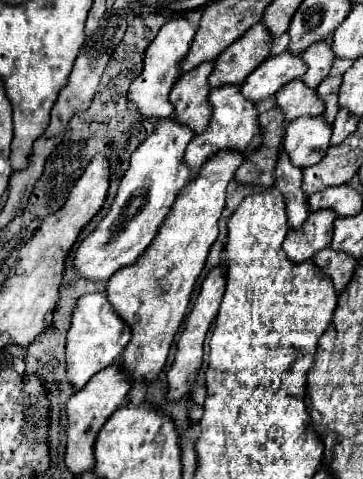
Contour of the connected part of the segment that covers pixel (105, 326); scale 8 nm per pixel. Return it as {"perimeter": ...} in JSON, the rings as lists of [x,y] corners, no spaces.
{"perimeter":[[[85,294],[77,300],[73,316],[71,316],[71,328],[67,332],[67,346],[65,346],[65,358],[67,358],[67,382],[77,392],[83,388],[85,382],[89,382],[97,372],[117,362],[123,348],[127,346],[131,338],[129,326],[113,312],[111,304],[107,302],[105,294]]]}

